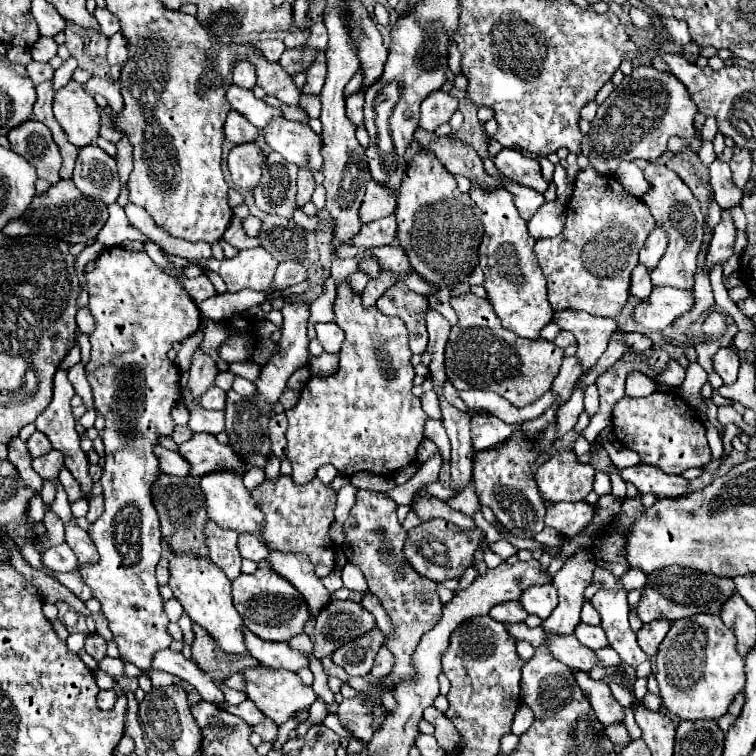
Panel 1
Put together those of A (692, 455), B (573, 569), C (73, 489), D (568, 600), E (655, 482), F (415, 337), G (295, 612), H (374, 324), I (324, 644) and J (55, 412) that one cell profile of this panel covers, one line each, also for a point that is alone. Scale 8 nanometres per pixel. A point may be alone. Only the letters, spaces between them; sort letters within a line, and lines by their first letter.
A
B D
C
E
F
G
H
I
J

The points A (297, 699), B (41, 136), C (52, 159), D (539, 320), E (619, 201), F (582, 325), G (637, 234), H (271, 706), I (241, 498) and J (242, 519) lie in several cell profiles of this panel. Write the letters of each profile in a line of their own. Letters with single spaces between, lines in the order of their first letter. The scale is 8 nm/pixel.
A H
B C
D
E G
F
I J

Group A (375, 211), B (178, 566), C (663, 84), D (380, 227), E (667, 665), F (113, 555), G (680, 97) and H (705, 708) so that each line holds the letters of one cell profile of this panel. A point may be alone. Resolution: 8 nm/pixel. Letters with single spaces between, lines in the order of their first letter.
A
B
C G
D
E H
F

